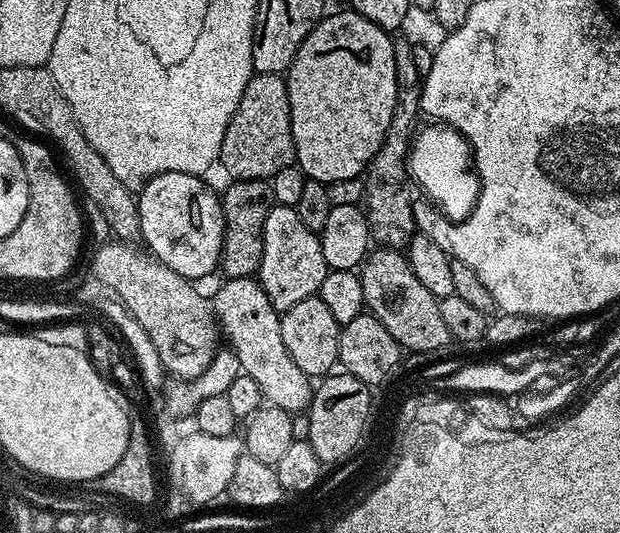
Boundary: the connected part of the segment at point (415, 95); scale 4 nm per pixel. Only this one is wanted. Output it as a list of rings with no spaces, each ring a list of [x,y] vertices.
[[[408,38],[404,43],[393,43],[393,48],[395,49],[395,73],[397,74],[397,104],[395,105],[395,113],[391,117],[391,125],[383,137],[383,145],[379,145],[375,157],[369,163],[367,170],[363,175],[365,180],[363,210],[369,219],[370,236],[372,236],[378,244],[384,245],[386,248],[401,249],[408,244],[410,237],[415,234],[415,224],[413,221],[413,213],[415,210],[415,204],[413,204],[414,188],[411,186],[407,160],[409,157],[411,140],[415,134],[413,122],[416,121],[417,115],[419,116],[419,112],[421,111],[421,84],[423,82],[423,77],[415,69],[413,48]]]

